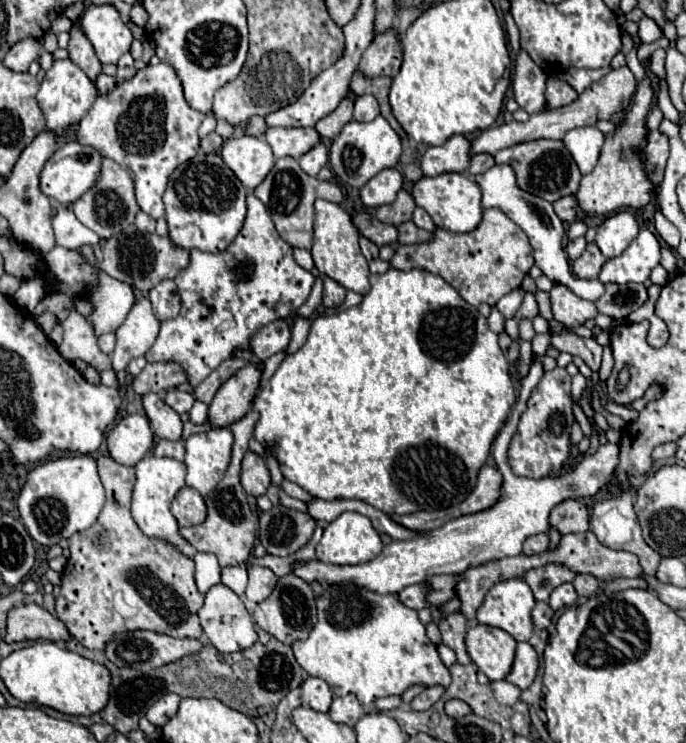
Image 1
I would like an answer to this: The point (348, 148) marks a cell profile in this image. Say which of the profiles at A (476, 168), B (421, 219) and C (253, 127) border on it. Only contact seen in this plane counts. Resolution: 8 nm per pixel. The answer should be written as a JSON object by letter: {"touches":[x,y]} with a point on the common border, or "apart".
{"A":"apart","B":"apart","C":"apart"}

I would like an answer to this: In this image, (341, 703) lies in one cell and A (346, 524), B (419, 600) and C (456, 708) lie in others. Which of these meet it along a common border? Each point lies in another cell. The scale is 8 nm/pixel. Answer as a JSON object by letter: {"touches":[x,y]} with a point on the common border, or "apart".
{"A":"apart","B":"apart","C":"apart"}

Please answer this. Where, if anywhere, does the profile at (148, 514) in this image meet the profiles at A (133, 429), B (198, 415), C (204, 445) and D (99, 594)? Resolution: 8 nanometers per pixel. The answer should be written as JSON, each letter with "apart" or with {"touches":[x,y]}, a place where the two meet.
{"A":{"touches":[142,458]},"B":"apart","C":{"touches":[185,473]},"D":{"touches":[141,529]}}

